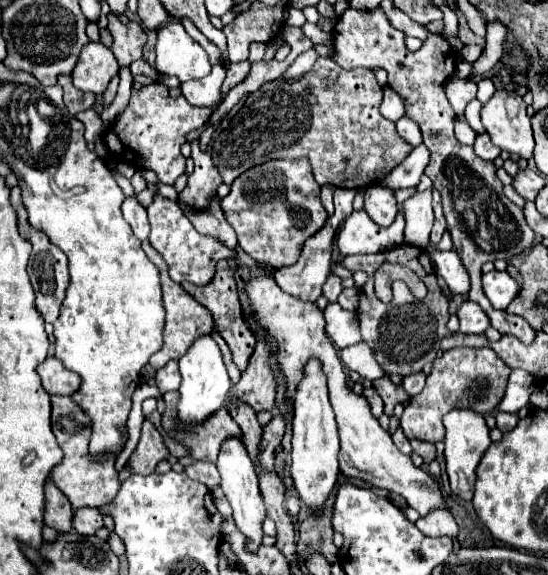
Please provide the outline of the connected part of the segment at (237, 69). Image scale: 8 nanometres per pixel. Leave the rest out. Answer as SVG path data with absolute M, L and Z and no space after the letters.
M249 61L231 63L231 65L225 69L227 75L225 75L225 81L223 81L223 85L221 85L221 101L225 99L225 95L227 95L239 81L245 79L245 75L249 73L249 69L251 69L251 63L249 63Z

